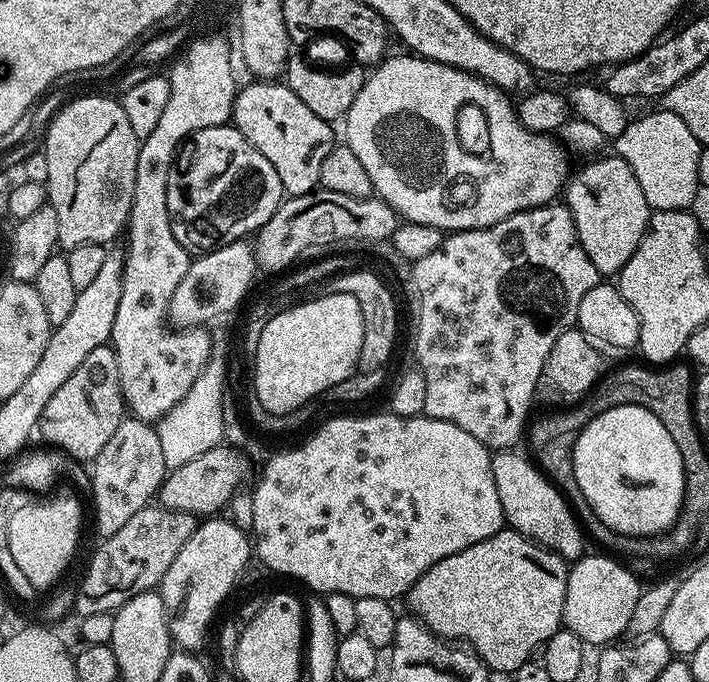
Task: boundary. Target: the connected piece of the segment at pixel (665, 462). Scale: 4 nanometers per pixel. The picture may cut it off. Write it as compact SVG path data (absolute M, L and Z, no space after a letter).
M614 406L614 410L606 410L595 416L585 428L575 433L572 446L572 465L574 466L574 478L578 482L578 490L582 490L582 498L586 498L586 502L590 502L590 510L594 510L594 514L598 514L600 521L621 537L639 538L667 533L676 523L676 519L679 518L680 509L684 507L684 463L682 456L670 436L670 430L666 430L662 422L658 422L658 418L654 418L654 414L650 414L650 410L646 410L642 406Z

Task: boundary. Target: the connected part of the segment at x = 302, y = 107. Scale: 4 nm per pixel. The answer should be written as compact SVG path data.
M245 83L236 93L231 123L259 150L262 158L266 158L266 162L274 166L274 171L277 172L288 196L304 196L308 192L317 191L322 174L322 162L325 161L326 154L330 154L330 150L337 147L338 140L332 133L333 125L327 120L318 118L314 110L307 108L306 102L302 102L302 98L298 98L298 94L294 94L294 90L290 90L287 83Z

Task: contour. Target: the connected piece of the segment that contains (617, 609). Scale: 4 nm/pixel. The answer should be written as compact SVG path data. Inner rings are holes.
M585 554L569 567L563 627L576 634L585 645L608 646L619 641L616 639L627 633L630 614L634 614L642 584L636 581L630 569L623 568L621 561L616 560Z

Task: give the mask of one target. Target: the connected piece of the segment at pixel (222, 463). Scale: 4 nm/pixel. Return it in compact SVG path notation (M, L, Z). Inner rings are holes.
M219 444L206 450L204 454L186 462L186 464L171 469L157 492L159 505L174 509L175 512L189 512L195 516L212 516L220 508L225 509L234 493L252 472L252 464L241 449L227 444Z

